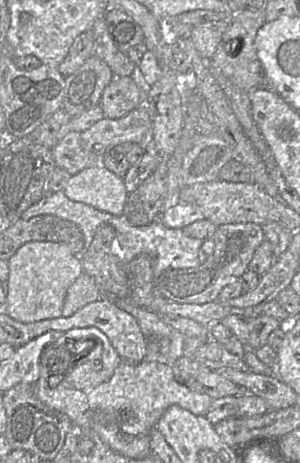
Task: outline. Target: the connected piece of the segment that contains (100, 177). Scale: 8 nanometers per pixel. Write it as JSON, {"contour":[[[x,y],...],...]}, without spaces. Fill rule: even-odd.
{"contour":[[[97,164],[73,175],[63,192],[73,201],[119,216],[124,214],[129,187],[123,178]]]}

